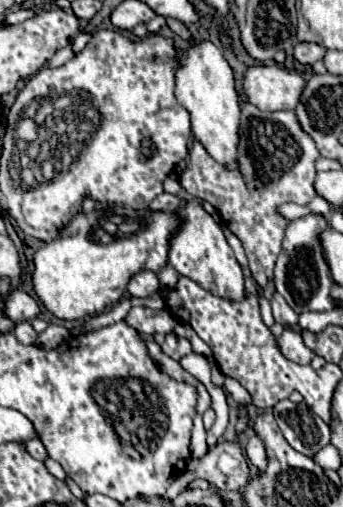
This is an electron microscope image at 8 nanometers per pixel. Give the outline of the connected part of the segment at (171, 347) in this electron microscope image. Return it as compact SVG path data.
M167 334L167 338L165 338L161 348L173 360L181 360L185 354L191 352L191 344L185 338L177 338L175 334Z

